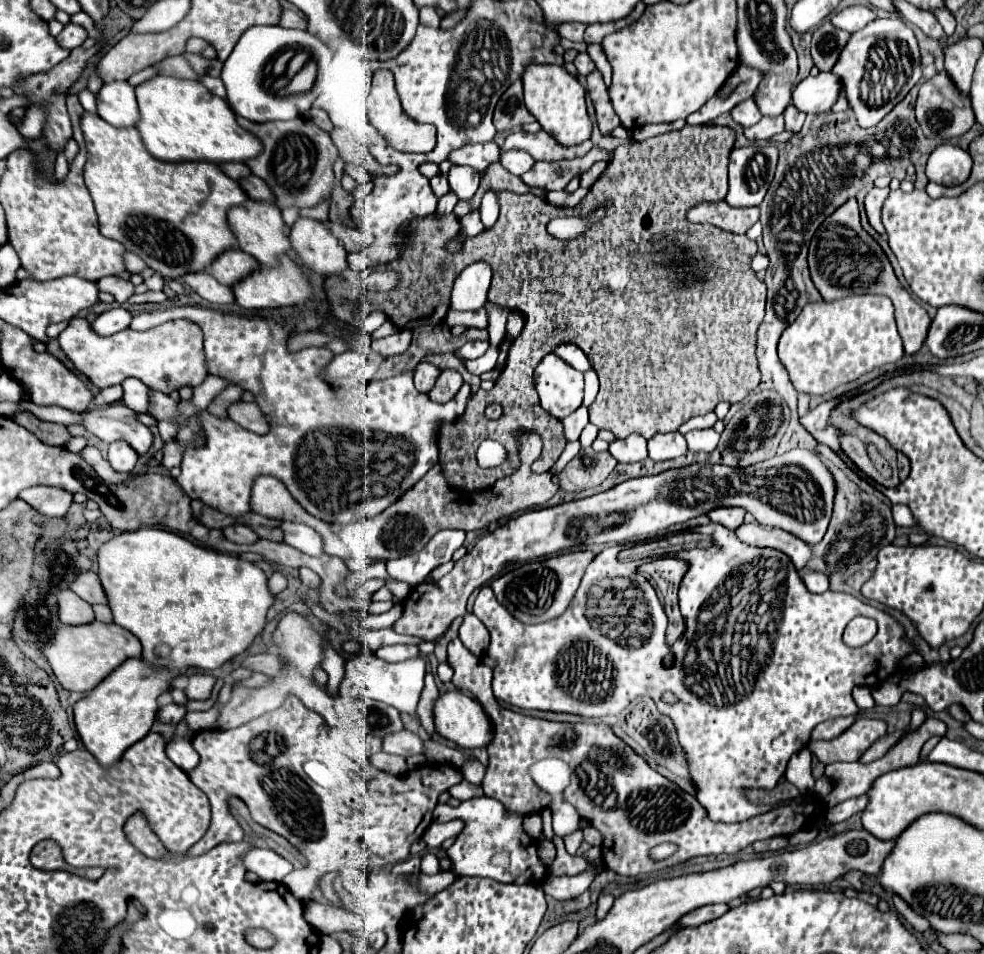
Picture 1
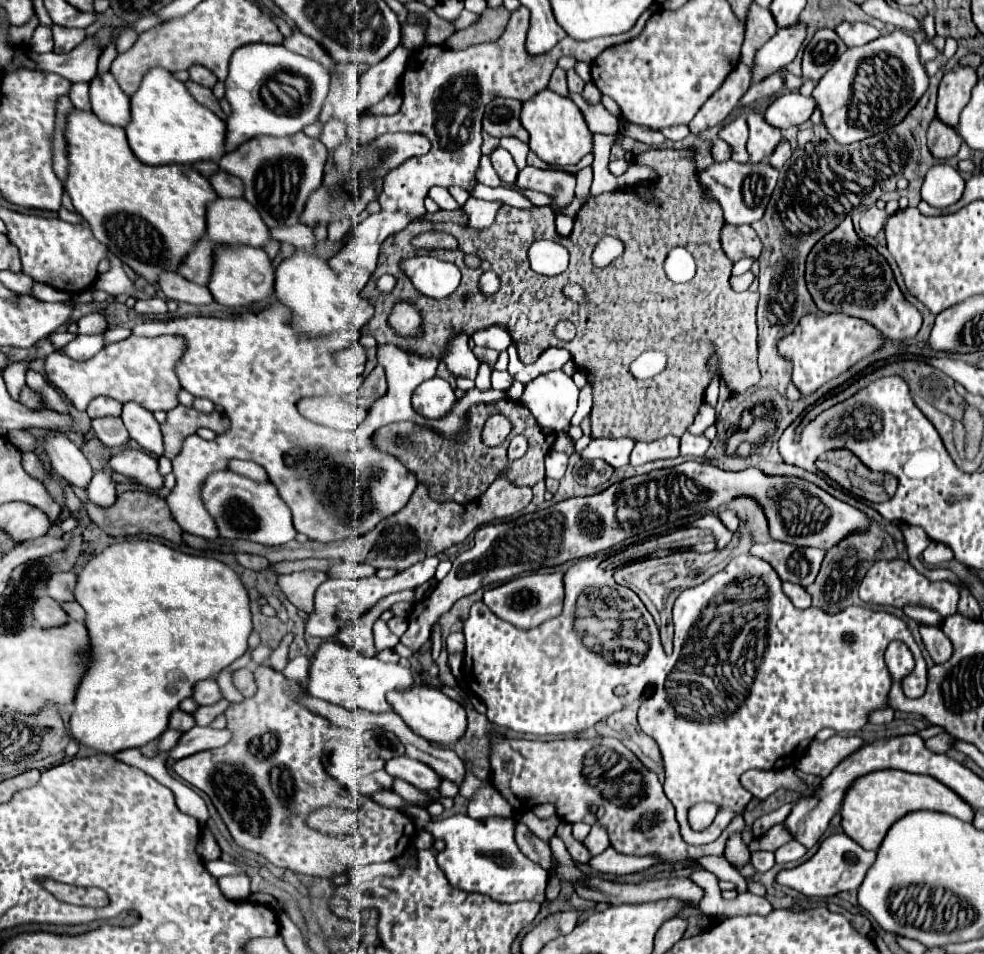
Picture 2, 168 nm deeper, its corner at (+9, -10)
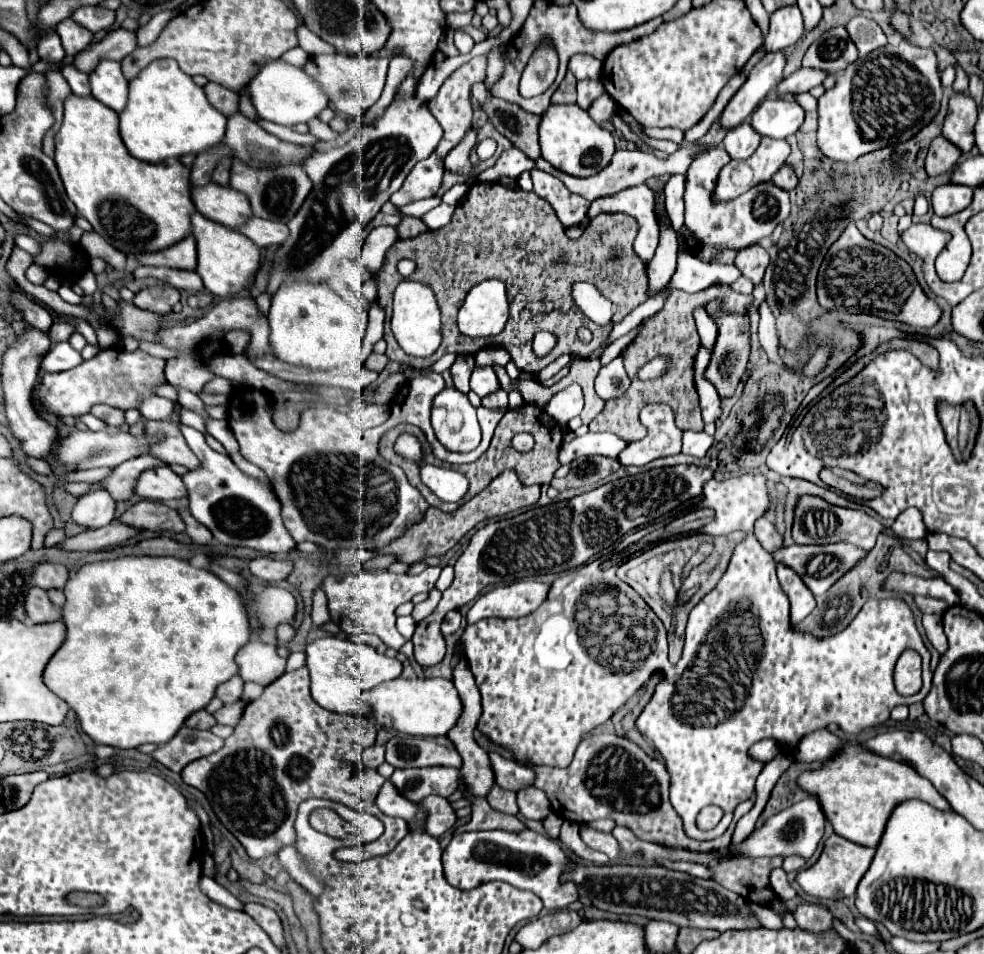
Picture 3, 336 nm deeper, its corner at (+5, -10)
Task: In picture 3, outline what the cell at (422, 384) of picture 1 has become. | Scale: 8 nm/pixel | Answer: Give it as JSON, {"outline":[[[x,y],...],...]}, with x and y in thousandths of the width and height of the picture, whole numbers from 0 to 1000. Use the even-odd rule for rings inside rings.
{"outline":[[[451,408],[439,422],[439,448],[455,473],[480,473],[488,464],[484,429],[463,408]]]}

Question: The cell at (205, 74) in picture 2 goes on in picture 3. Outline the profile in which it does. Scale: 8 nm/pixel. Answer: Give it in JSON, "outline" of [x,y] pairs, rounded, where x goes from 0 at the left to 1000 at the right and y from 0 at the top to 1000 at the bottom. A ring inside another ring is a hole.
{"outline":[[[209,87],[207,89],[207,97],[211,102],[211,106],[228,121],[234,121],[238,116],[242,116],[242,97],[230,93],[230,91],[224,91],[222,87]]]}

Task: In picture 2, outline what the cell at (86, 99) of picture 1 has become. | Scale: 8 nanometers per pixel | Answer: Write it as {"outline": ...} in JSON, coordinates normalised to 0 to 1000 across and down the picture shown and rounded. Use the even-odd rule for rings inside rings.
{"outline":[[[75,87],[71,93],[71,106],[75,108],[77,114],[89,116],[91,114],[91,104],[89,104],[89,87]]]}

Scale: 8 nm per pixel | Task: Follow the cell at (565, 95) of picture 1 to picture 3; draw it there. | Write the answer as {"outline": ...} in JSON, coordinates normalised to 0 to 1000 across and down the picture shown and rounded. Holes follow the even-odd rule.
{"outline":[[[559,110],[549,127],[549,154],[551,165],[565,177],[583,186],[600,186],[618,173],[624,160],[624,144],[620,137],[610,135],[600,121],[587,110]]]}

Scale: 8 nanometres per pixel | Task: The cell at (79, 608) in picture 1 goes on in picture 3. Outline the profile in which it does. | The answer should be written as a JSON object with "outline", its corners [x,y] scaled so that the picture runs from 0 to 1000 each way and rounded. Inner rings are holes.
{"outline":[[[33,615],[26,624],[26,643],[33,653],[49,653],[63,649],[63,640],[59,636],[53,636],[53,630],[49,628],[47,619],[41,615]]]}

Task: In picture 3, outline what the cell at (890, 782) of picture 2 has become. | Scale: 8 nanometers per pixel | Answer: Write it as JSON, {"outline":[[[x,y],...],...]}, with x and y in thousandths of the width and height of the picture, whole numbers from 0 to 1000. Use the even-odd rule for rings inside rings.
{"outline":[[[864,777],[858,787],[850,791],[850,796],[837,800],[831,808],[815,810],[811,814],[811,823],[833,838],[833,844],[841,861],[848,865],[850,875],[878,888],[892,888],[909,846],[917,840],[935,838],[951,848],[967,850],[965,842],[929,804],[888,791],[876,785],[870,777]]]}

